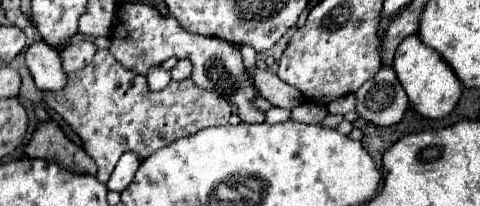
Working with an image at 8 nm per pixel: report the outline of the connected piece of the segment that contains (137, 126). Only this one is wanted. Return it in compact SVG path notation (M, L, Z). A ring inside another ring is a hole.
M100 49L92 63L80 71L68 73L68 83L64 89L60 91L42 91L42 101L54 109L56 113L60 113L64 117L64 121L80 135L82 143L84 143L84 151L96 161L98 165L98 175L96 179L106 183L110 179L110 173L114 169L114 165L118 163L120 155L124 151L136 151L140 155L140 159L150 157L154 151L158 151L160 147L198 133L200 129L212 127L212 125L226 125L230 119L230 105L226 99L222 99L220 95L216 95L214 91L206 91L200 89L192 79L184 79L184 81L170 81L168 87L160 93L152 93L146 85L146 79L142 75L136 75L134 71L124 69L114 55L110 55L106 49Z

